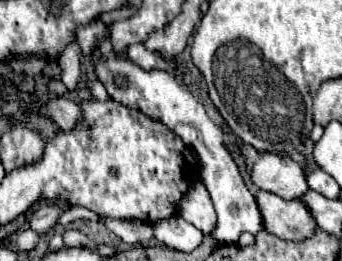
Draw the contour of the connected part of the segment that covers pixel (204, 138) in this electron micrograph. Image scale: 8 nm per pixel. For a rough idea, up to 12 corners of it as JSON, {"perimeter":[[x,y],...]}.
{"perimeter":[[123,56],[95,74],[115,102],[167,124],[197,156],[213,236],[265,230],[223,130],[173,74]]}

